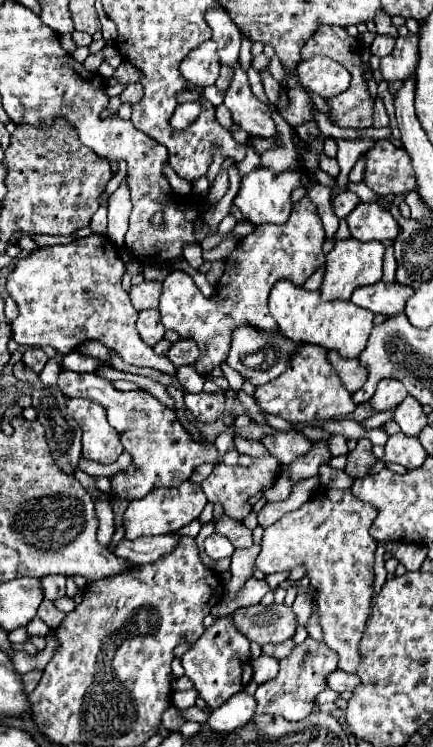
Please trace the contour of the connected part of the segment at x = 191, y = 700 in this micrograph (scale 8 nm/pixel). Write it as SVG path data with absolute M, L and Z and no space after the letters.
M195 688L186 691L175 691L172 694L172 703L178 709L187 709L195 705L198 696Z

